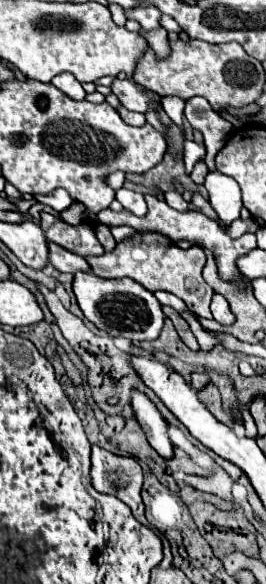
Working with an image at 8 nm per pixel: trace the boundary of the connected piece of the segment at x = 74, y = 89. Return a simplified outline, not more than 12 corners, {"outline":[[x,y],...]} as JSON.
{"outline":[[60,73],[52,79],[68,97],[82,101],[82,85],[70,75]]}

